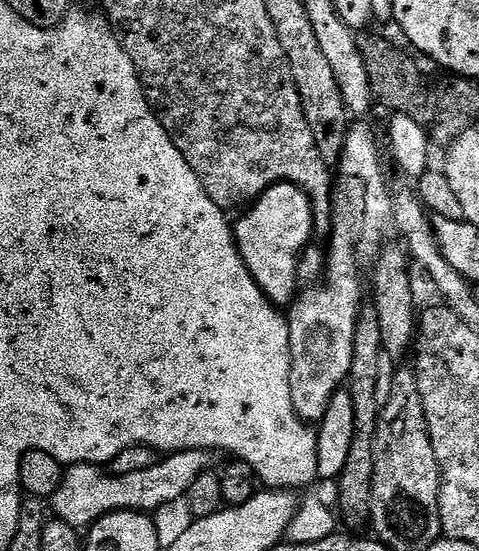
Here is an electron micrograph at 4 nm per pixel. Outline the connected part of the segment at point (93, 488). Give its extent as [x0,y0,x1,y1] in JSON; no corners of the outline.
[50,449,213,531]

